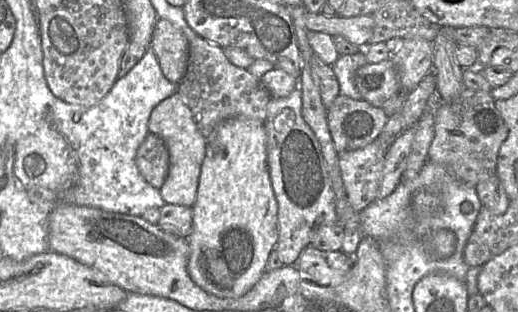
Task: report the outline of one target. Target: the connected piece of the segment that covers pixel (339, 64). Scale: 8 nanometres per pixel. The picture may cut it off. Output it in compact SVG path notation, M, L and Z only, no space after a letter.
M359 50L355 54L340 55L331 65L339 83L340 94L352 99L361 100L362 96L358 92L354 75L358 68L368 63L365 50Z

